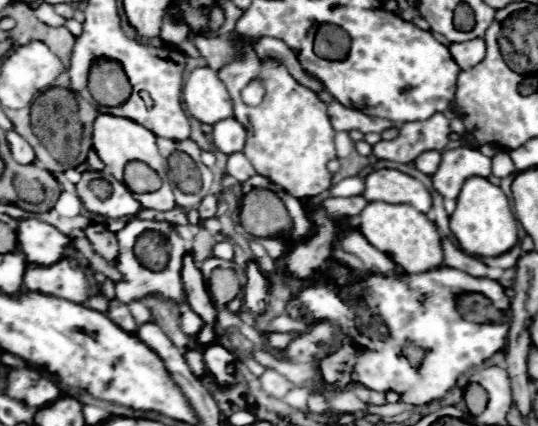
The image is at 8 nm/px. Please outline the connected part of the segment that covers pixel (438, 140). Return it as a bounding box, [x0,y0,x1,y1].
[372,113,450,163]

